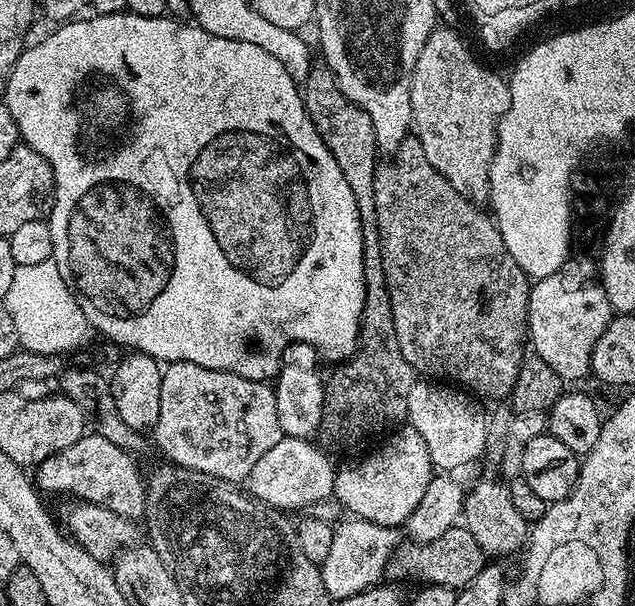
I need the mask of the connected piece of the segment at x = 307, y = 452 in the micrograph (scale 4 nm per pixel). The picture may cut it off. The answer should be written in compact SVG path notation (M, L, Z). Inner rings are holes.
M284 436L253 464L253 472L249 472L245 486L251 497L275 510L305 510L334 495L337 466L330 461L334 462L314 441Z

